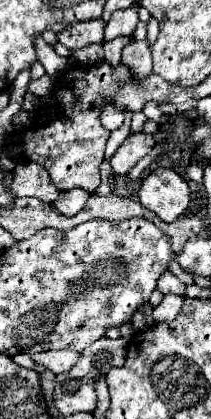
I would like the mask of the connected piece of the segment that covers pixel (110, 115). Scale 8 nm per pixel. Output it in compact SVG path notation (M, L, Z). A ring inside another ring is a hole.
M104 104L104 108L102 108L102 124L104 124L104 128L108 128L112 132L112 130L120 128L122 122L124 122L124 114L118 112L114 108L114 104Z

